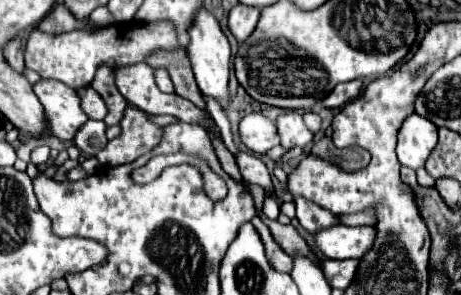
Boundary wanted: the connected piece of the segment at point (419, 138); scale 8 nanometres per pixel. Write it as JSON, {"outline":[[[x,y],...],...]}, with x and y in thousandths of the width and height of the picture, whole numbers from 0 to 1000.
{"outline":[[[892,383],[892,397],[874,410],[861,451],[861,532],[870,559],[883,559],[892,573],[918,566],[944,492],[948,492],[948,431],[922,397]]]}

